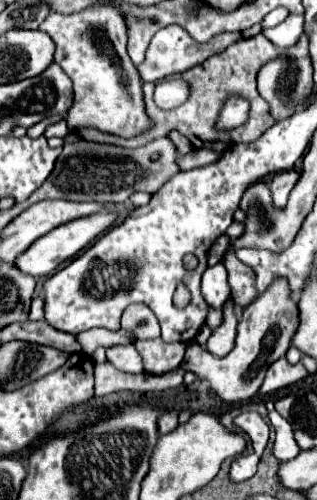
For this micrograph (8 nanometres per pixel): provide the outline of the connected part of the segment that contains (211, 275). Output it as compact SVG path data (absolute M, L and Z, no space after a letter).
M222 263L208 267L202 275L202 295L212 309L224 311L226 301L232 299L232 289L226 281L226 269Z

